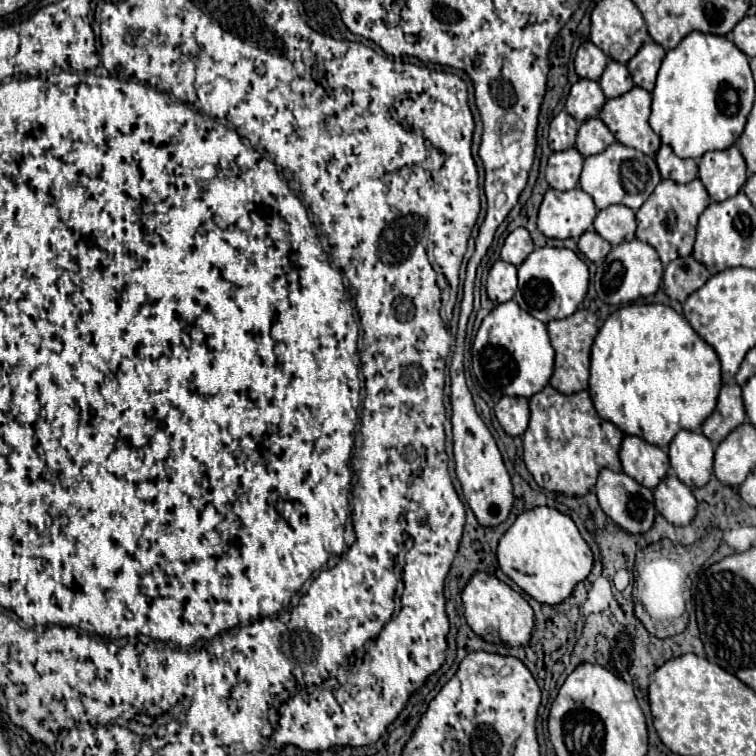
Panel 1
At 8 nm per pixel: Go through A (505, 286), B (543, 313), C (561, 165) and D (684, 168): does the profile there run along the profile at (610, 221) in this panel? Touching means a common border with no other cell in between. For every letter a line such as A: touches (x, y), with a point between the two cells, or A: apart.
A: apart
B: apart
C: apart
D: apart

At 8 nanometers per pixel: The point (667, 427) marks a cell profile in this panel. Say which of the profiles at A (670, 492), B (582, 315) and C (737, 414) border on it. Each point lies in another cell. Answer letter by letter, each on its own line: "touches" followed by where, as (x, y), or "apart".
A: apart
B: touches (590, 357)
C: touches (714, 409)

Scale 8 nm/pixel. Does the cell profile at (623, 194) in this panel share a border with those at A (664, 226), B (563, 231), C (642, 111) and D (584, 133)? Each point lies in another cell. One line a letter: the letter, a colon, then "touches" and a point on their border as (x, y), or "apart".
A: touches (649, 195)
B: touches (591, 197)
C: touches (634, 149)
D: touches (601, 152)

